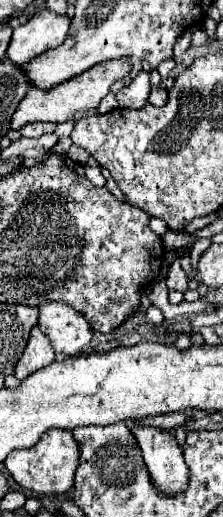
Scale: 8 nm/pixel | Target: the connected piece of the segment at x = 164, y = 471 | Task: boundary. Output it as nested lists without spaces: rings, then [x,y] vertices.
[[[130,428],[142,450],[144,464],[156,490],[178,494],[188,486],[188,466],[174,432],[162,428]]]

